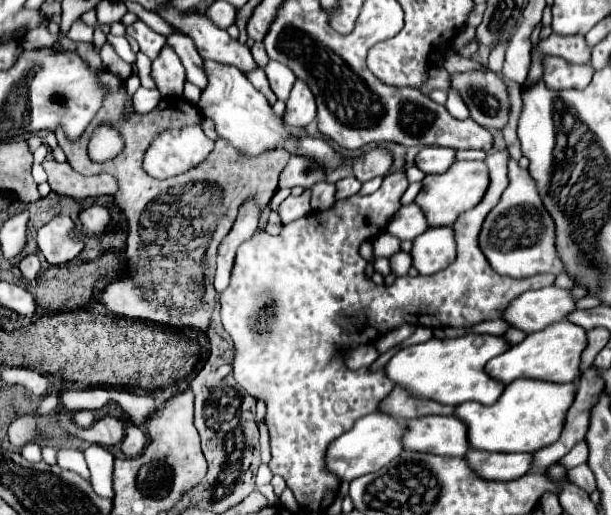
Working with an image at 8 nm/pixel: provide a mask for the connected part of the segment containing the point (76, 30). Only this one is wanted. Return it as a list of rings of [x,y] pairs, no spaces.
[[[76,19],[70,27],[70,31],[66,33],[66,37],[72,39],[72,41],[88,41],[88,43],[94,41],[92,35],[94,35],[94,27],[86,25],[82,19]]]

